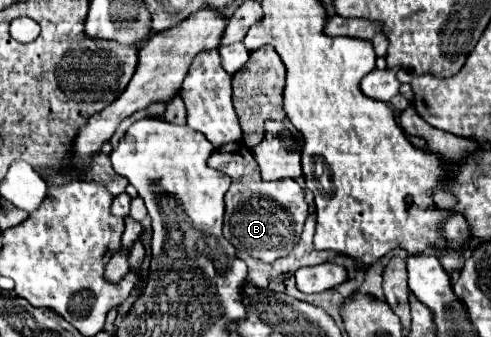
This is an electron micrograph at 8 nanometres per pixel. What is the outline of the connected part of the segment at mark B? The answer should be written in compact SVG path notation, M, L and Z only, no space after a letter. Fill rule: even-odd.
M231 143L215 149L207 159L207 165L219 169L231 177L231 187L225 199L225 239L231 241L239 251L249 251L255 259L265 263L273 263L279 259L279 251L283 241L289 237L289 229L303 229L307 219L307 201L303 187L293 179L283 181L263 181L259 173L259 165L253 159L253 153L245 143Z

